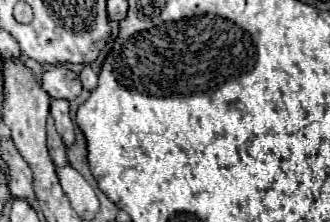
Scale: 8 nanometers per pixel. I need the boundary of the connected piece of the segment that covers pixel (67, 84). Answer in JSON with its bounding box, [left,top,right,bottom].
[42,66,82,100]

